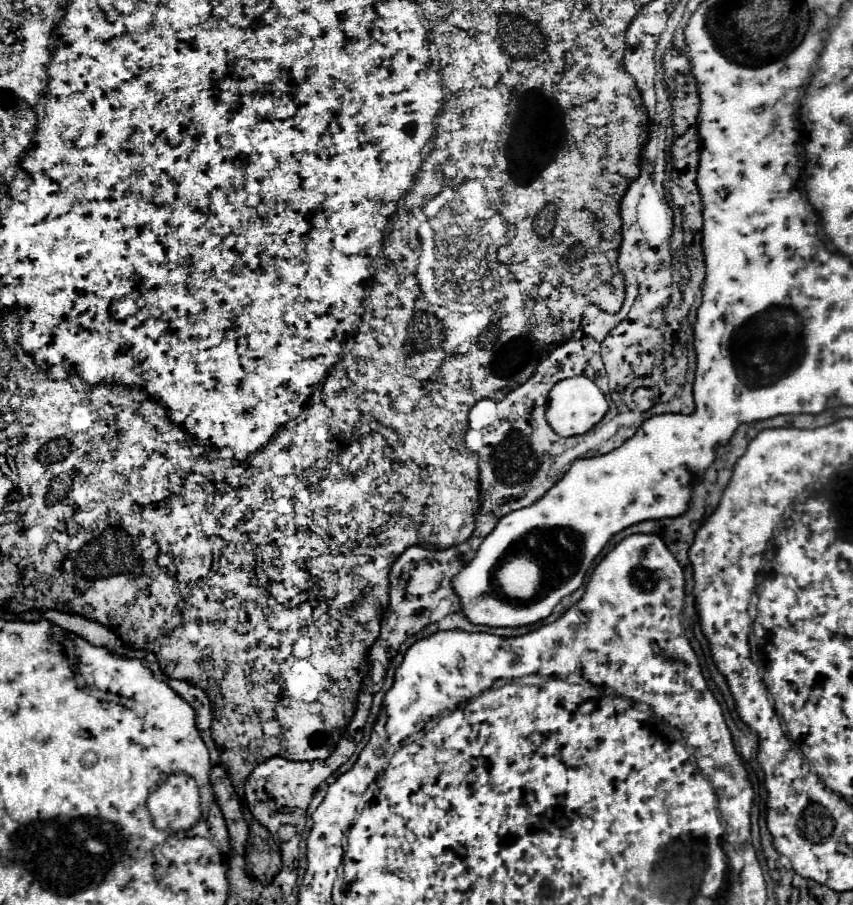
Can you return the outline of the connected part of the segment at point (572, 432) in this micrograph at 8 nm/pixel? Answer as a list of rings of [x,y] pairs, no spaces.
[[[575,376],[575,378],[565,378],[553,386],[549,392],[549,404],[547,404],[547,420],[551,428],[567,438],[567,436],[577,436],[589,432],[607,412],[607,400],[599,386],[587,378],[587,376]]]

